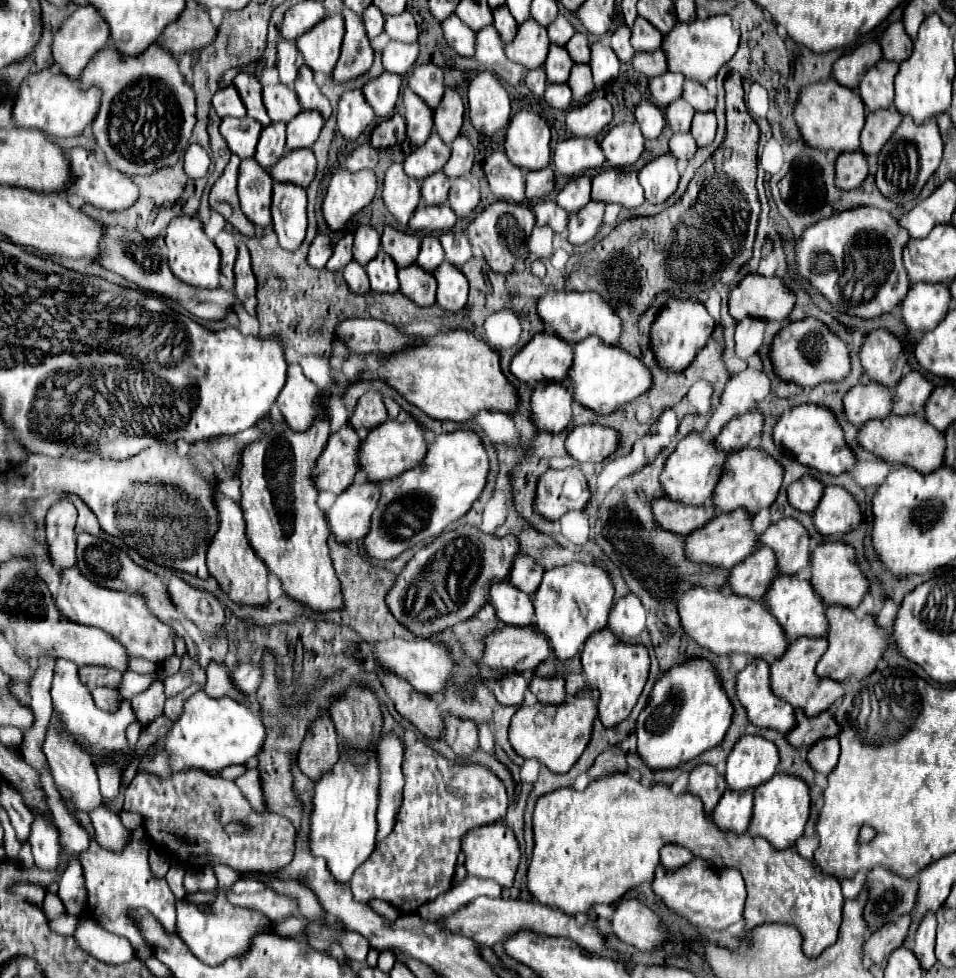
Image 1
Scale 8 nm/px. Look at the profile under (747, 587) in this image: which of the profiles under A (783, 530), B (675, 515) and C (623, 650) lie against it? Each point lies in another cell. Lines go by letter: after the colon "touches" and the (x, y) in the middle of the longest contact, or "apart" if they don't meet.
A: touches (774, 556)
B: apart
C: apart

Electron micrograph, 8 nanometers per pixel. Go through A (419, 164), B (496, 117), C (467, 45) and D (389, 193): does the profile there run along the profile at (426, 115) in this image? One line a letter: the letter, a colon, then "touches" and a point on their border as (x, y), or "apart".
A: touches (425, 140)
B: apart
C: apart
D: apart

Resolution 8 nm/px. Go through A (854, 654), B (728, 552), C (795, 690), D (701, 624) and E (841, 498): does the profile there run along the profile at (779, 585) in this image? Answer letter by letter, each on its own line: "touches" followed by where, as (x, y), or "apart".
A: touches (827, 620)
B: apart
C: touches (808, 637)
D: touches (777, 620)
E: apart

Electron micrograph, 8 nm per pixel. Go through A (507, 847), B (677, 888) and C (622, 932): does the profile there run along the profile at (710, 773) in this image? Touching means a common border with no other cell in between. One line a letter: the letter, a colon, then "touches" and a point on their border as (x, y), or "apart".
A: apart
B: apart
C: apart

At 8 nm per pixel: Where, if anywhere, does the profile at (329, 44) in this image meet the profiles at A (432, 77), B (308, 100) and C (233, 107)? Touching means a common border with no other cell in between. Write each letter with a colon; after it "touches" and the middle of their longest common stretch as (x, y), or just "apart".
A: apart
B: touches (309, 67)
C: apart

